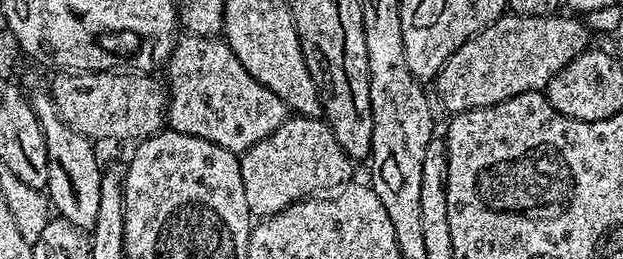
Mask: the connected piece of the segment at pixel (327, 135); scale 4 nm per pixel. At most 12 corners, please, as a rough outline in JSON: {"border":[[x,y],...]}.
{"border":[[291,115],[241,153],[258,218],[351,179],[325,119]]}

